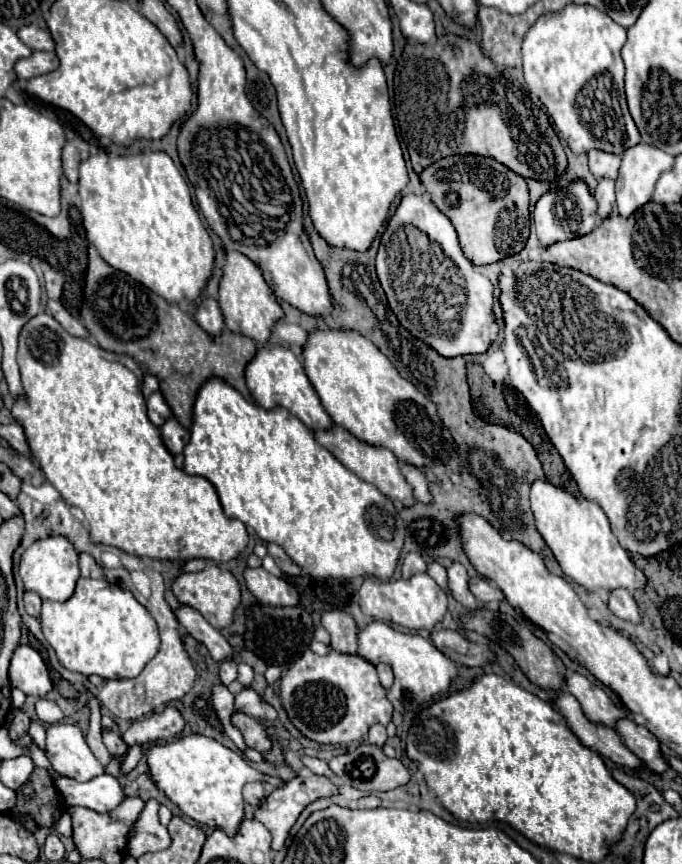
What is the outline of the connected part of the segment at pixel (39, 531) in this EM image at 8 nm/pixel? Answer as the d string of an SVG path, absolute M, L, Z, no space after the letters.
M21 493L19 499L17 499L17 503L19 503L19 507L21 507L21 511L23 511L23 517L25 517L25 533L23 533L23 537L21 537L19 547L17 547L15 553L13 553L15 569L17 569L17 565L19 565L21 553L23 553L31 543L35 543L37 539L43 539L43 537L49 537L49 535L63 535L63 537L67 537L77 551L85 551L85 553L93 555L97 561L101 561L101 553L103 553L103 551L111 549L111 547L105 547L105 545L95 545L95 543L91 543L87 525L81 523L81 521L77 521L77 519L71 515L71 511L69 511L69 507L65 505L63 499L55 501L53 505L41 505L41 503L37 503L35 499L31 499L31 497L27 497L25 493Z

